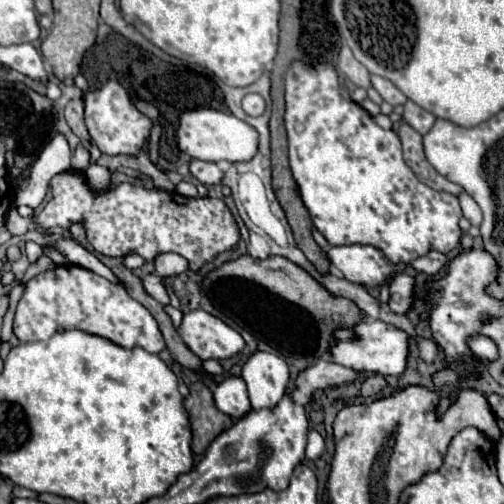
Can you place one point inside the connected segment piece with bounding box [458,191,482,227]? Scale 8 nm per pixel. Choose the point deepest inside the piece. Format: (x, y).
(472, 212)

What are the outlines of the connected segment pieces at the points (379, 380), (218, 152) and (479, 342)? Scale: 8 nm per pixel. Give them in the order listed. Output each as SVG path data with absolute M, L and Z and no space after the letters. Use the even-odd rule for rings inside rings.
M372 375L372 377L368 377L368 379L362 383L362 395L364 395L364 397L370 397L370 395L378 393L378 391L380 391L380 389L384 389L384 387L386 387L384 377Z
M192 109L178 117L176 141L180 151L202 161L250 161L258 149L258 133L248 123L216 109Z
M472 337L470 339L470 349L476 355L478 361L492 361L498 355L498 349L492 339L488 337Z

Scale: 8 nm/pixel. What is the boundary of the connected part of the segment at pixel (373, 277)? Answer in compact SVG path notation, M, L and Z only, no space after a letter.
M344 245L330 247L328 259L344 273L344 277L358 285L382 285L390 275L404 269L404 265L390 265L384 253L372 245Z

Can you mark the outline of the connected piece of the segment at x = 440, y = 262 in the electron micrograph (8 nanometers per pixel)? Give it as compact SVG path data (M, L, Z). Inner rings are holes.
M428 251L426 255L422 255L422 257L418 257L418 259L414 259L412 261L412 267L416 269L416 271L422 271L422 273L426 273L426 275L436 275L442 267L444 267L444 263L446 263L448 259L446 259L446 255L444 253L440 253L440 251Z

